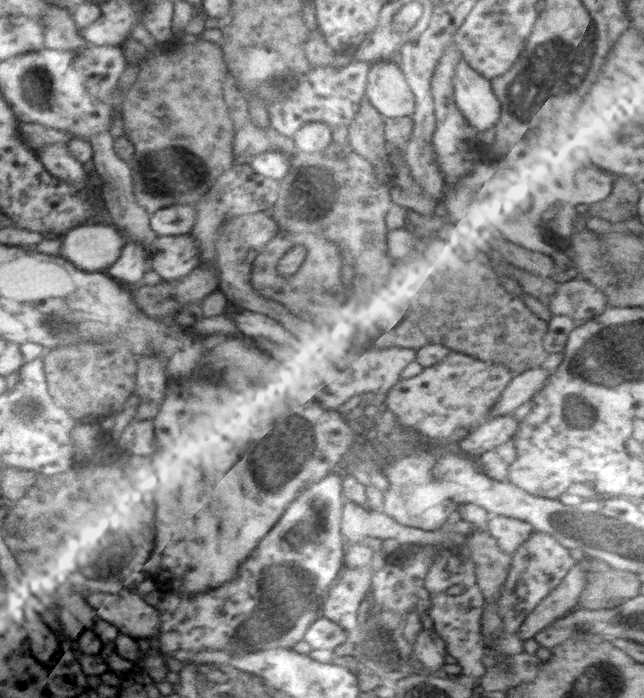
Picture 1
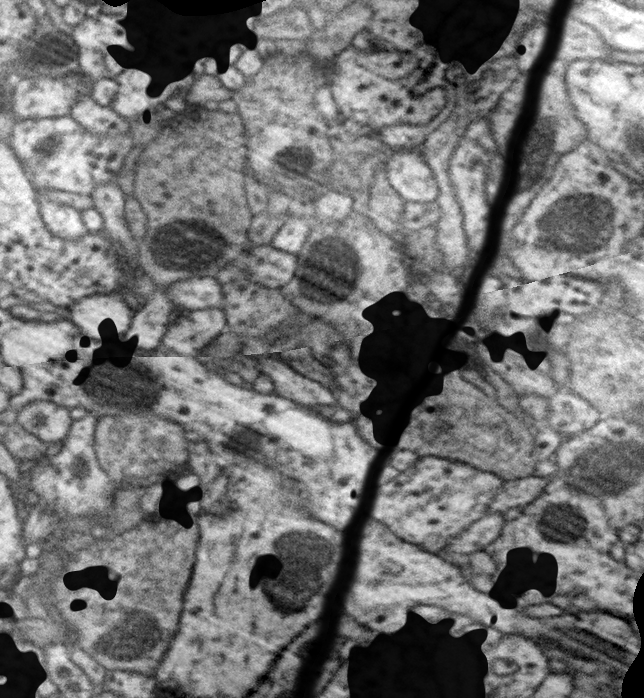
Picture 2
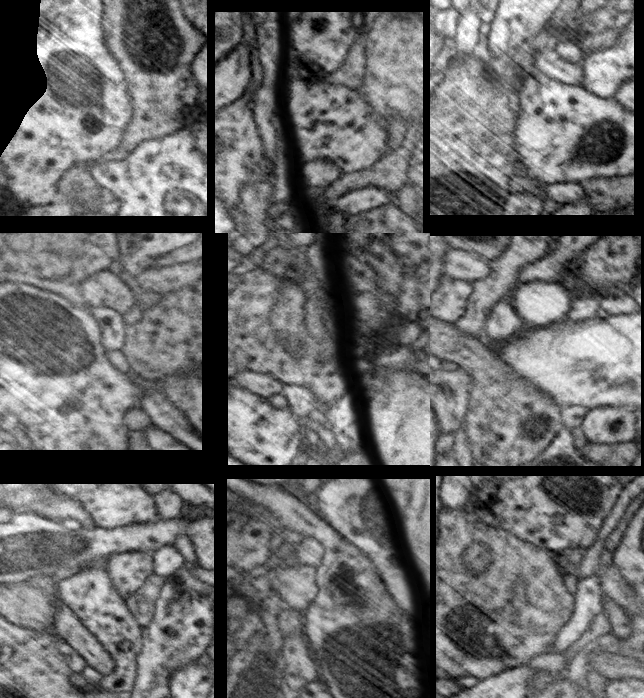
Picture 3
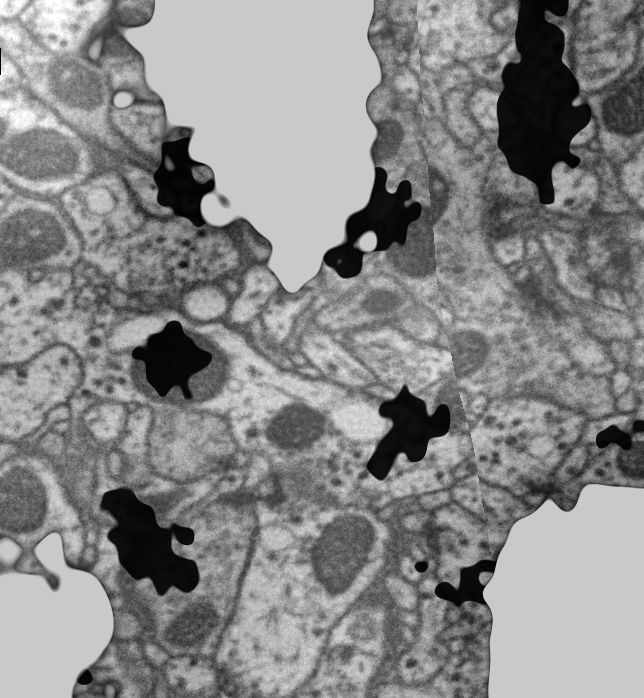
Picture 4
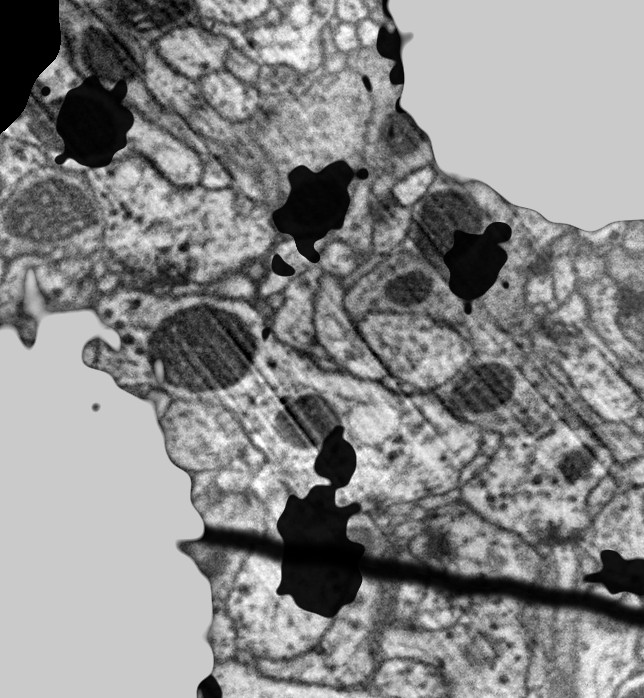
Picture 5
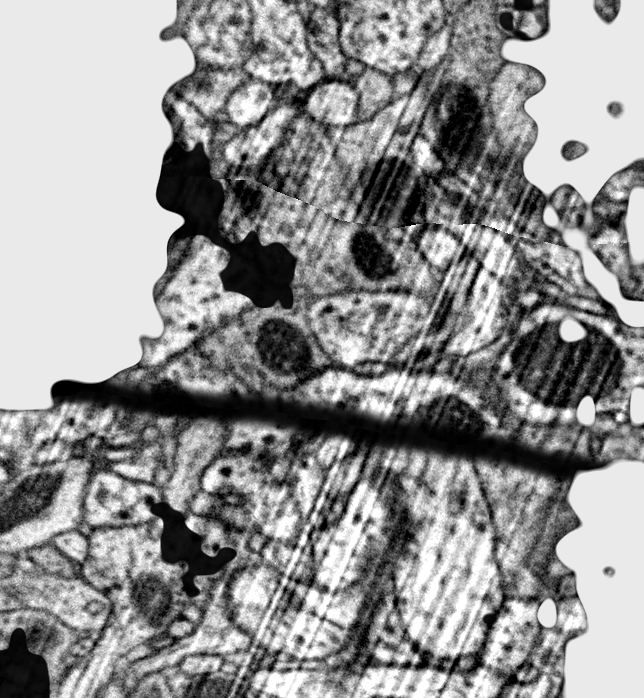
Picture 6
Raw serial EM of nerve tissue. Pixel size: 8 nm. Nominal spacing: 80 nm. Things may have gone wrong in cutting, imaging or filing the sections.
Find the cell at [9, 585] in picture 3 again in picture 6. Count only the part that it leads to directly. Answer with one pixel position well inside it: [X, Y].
[47, 559]

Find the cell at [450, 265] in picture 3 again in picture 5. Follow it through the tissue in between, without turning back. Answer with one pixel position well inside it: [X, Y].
[339, 259]

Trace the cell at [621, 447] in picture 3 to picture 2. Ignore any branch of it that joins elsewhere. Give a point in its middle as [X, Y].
[22, 445]

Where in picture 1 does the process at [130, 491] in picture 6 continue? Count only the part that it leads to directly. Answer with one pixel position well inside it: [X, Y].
[538, 567]

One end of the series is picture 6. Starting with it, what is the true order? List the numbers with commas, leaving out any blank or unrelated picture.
6, 5, 4, 2, 1, 3

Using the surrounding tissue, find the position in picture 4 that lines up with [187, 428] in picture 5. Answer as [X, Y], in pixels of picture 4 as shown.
[173, 443]

